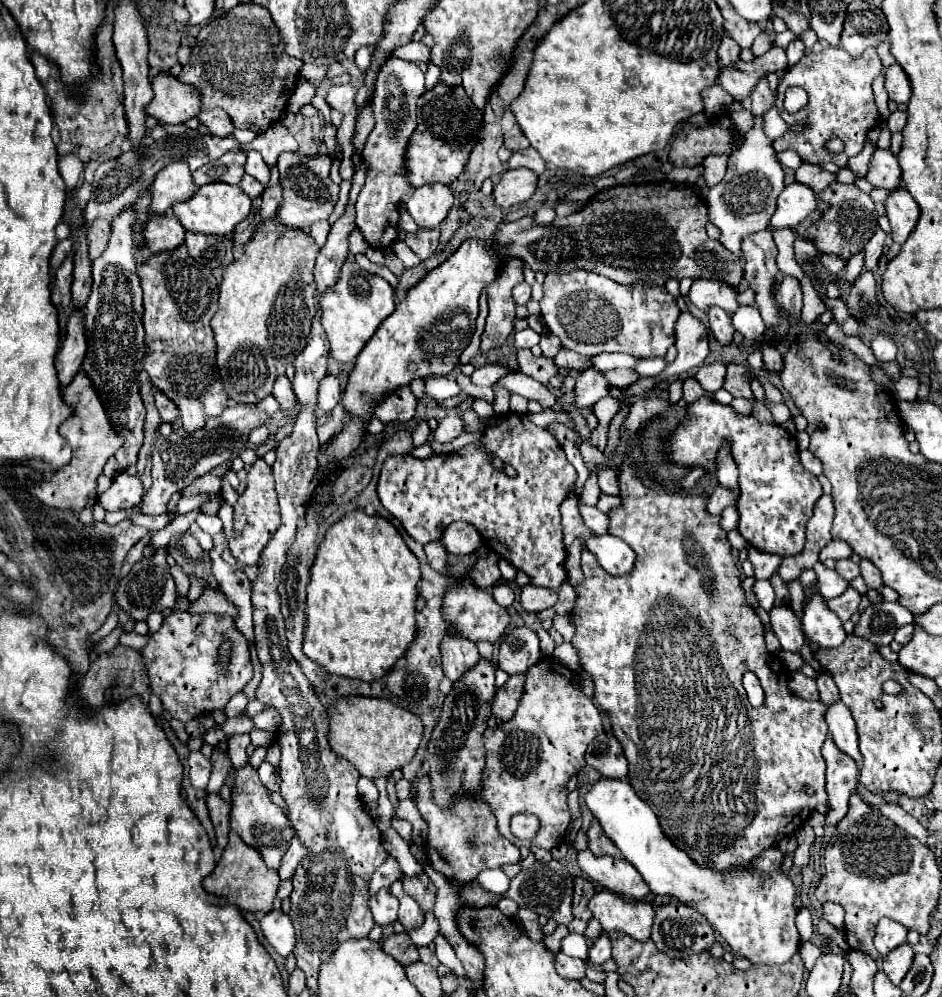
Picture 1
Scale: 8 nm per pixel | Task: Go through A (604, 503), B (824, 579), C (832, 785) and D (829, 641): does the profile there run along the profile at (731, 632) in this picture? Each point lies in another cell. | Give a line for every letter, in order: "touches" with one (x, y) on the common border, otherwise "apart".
A: touches (617, 506)
B: apart
C: touches (825, 769)
D: apart

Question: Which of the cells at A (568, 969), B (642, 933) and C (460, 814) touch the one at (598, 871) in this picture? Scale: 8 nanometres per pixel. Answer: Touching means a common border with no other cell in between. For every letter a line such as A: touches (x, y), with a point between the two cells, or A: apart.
A: apart
B: touches (622, 895)
C: apart

